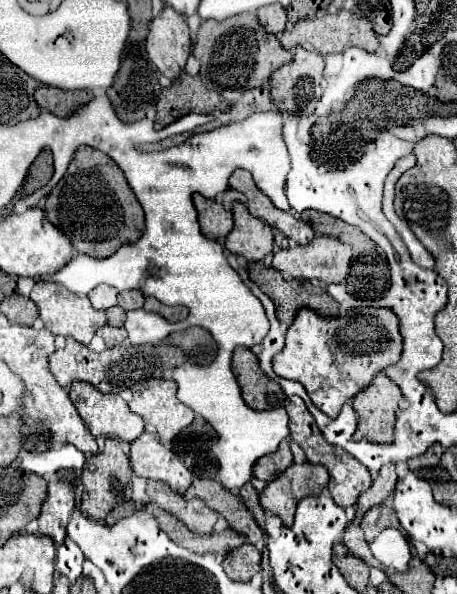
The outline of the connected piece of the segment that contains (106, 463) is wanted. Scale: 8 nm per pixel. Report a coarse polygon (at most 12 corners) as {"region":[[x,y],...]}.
{"region":[[115,438],[87,458],[81,512],[91,520],[131,500],[133,470]]}

